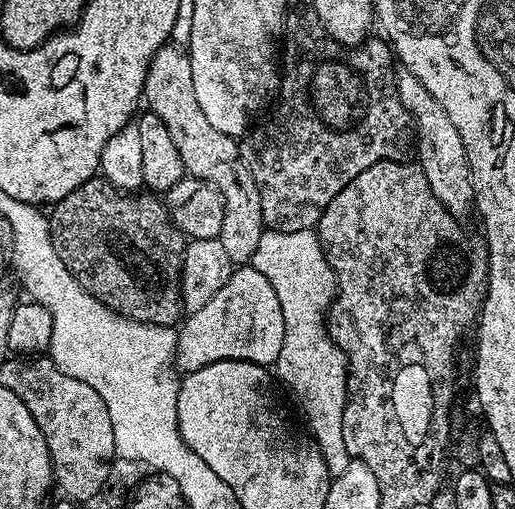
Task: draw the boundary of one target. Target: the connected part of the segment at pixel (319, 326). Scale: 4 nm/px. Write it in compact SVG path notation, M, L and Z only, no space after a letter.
M265 228L250 265L270 281L281 303L285 338L274 364L274 373L292 388L304 408L307 432L316 446L329 474L342 475L350 460L342 443L342 411L348 402L348 359L332 342L326 328L328 308L336 298L336 276L330 267L320 238L311 229L278 231Z

